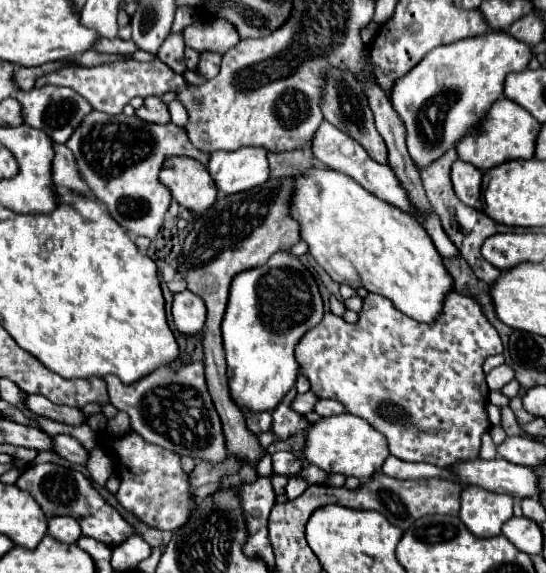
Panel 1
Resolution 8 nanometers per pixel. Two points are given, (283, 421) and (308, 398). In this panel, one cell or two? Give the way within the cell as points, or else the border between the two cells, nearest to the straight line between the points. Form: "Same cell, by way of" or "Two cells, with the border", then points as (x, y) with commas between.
Two cells, with the border (297, 394), (294, 397), (294, 400), (292, 401), (290, 407), (292, 408), (292, 411), (295, 411), (295, 414), (300, 414), (304, 416)

